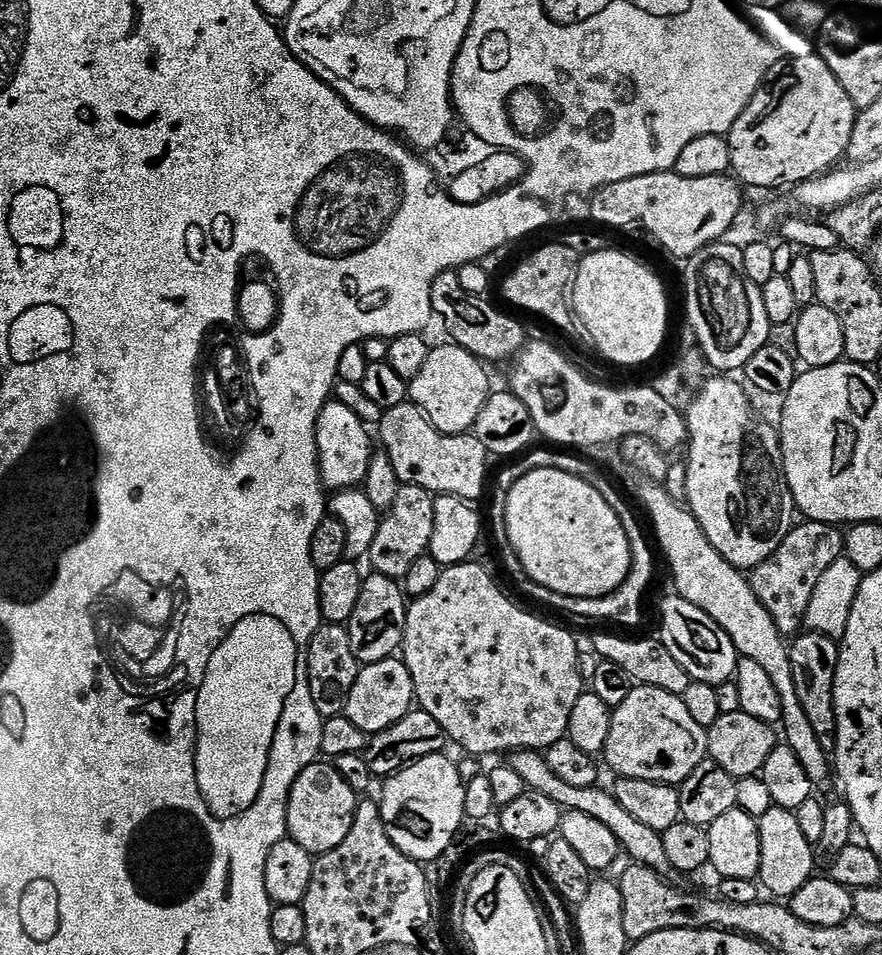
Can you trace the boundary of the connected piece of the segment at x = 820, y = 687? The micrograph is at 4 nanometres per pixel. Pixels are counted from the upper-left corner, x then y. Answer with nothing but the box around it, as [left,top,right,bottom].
[791,631,840,754]

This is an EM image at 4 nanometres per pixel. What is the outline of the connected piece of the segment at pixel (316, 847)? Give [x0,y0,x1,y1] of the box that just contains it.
[288,762,358,857]

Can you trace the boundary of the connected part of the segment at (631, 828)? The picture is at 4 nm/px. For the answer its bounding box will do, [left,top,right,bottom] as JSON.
[510,750,668,868]

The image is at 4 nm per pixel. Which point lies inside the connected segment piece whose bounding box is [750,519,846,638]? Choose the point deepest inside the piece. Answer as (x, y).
(785, 583)

